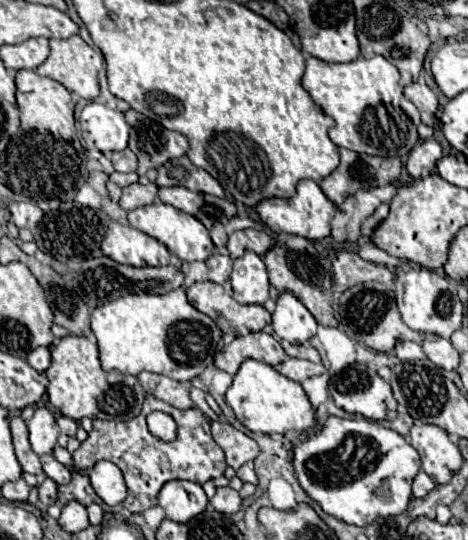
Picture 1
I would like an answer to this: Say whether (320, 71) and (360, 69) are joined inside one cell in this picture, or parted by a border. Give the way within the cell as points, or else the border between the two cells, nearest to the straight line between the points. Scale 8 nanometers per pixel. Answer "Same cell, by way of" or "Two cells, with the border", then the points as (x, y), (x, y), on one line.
Same cell, by way of (340, 69)

